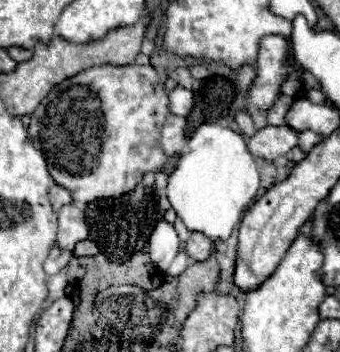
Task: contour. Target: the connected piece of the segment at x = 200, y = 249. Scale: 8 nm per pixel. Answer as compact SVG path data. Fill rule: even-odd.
M192 231L190 239L186 241L186 253L194 261L206 261L214 253L214 245L212 245L212 241L208 237L204 237L204 233Z

